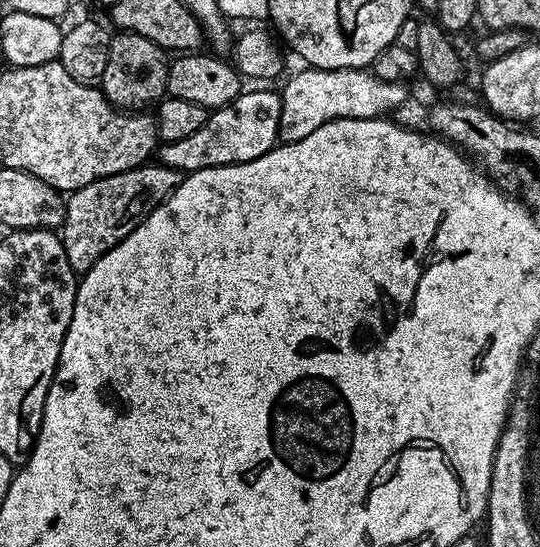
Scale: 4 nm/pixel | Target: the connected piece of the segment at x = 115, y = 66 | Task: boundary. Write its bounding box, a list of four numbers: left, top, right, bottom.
[99,32,170,112]

